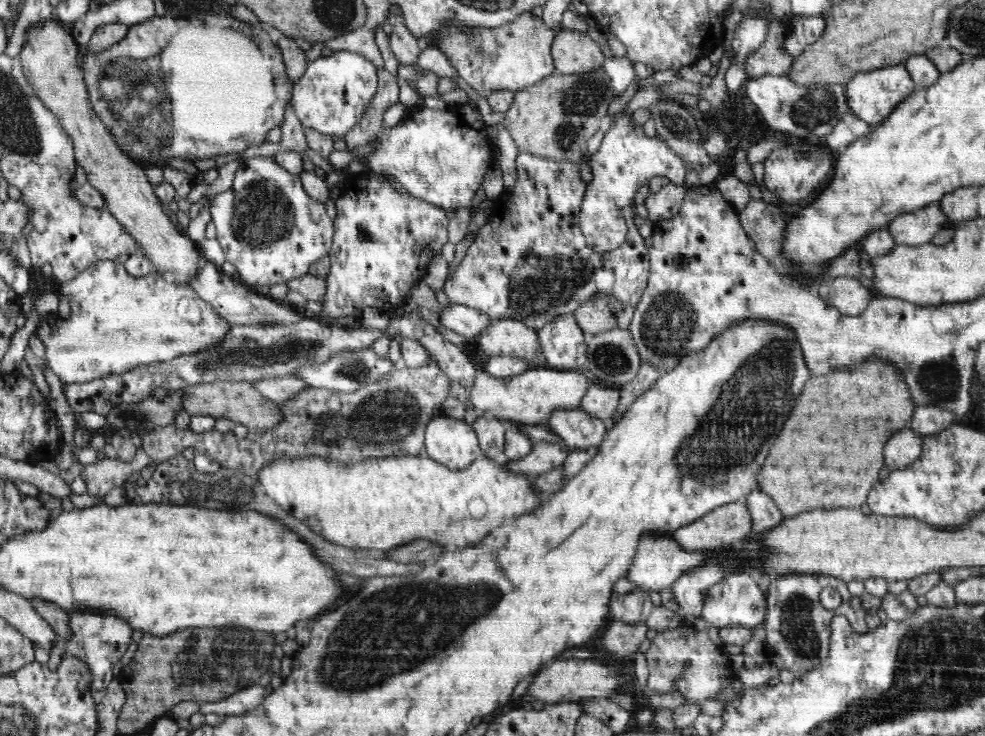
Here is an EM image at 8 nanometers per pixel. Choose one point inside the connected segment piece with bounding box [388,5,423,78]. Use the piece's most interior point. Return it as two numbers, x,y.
406,48

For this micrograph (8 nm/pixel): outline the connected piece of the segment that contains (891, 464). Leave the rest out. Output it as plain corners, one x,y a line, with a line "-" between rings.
908,426
900,429
884,446
884,465
890,470
907,468
920,456
921,443
922,436

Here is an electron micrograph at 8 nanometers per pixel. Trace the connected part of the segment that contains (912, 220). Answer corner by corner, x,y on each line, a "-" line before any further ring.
936,201
914,213
896,217
886,229
896,244
916,247
931,242
940,229
951,224

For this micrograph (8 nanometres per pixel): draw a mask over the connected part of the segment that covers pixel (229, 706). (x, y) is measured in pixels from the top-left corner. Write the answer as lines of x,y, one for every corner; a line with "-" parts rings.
259,684
238,690
223,701
209,702
199,705
200,714
216,714
223,718
239,716
255,709
266,696
266,688

